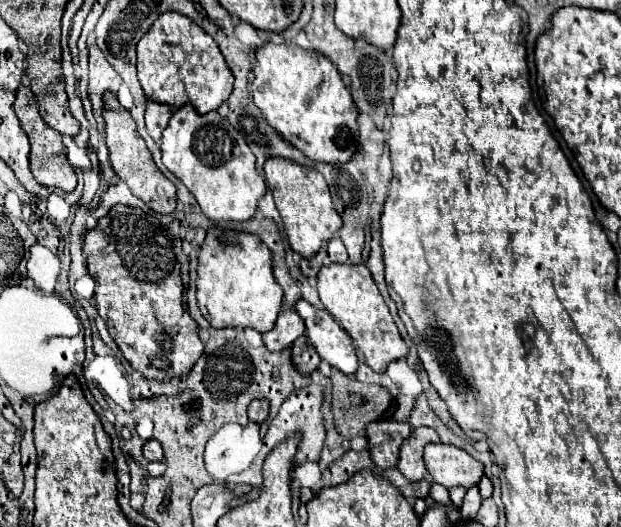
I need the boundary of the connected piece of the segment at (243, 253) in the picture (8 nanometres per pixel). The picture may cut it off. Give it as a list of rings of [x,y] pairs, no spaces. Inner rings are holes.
[[[209,228],[199,252],[197,306],[213,328],[253,328],[269,332],[281,310],[283,290],[271,272],[271,252],[255,236],[223,228]]]

